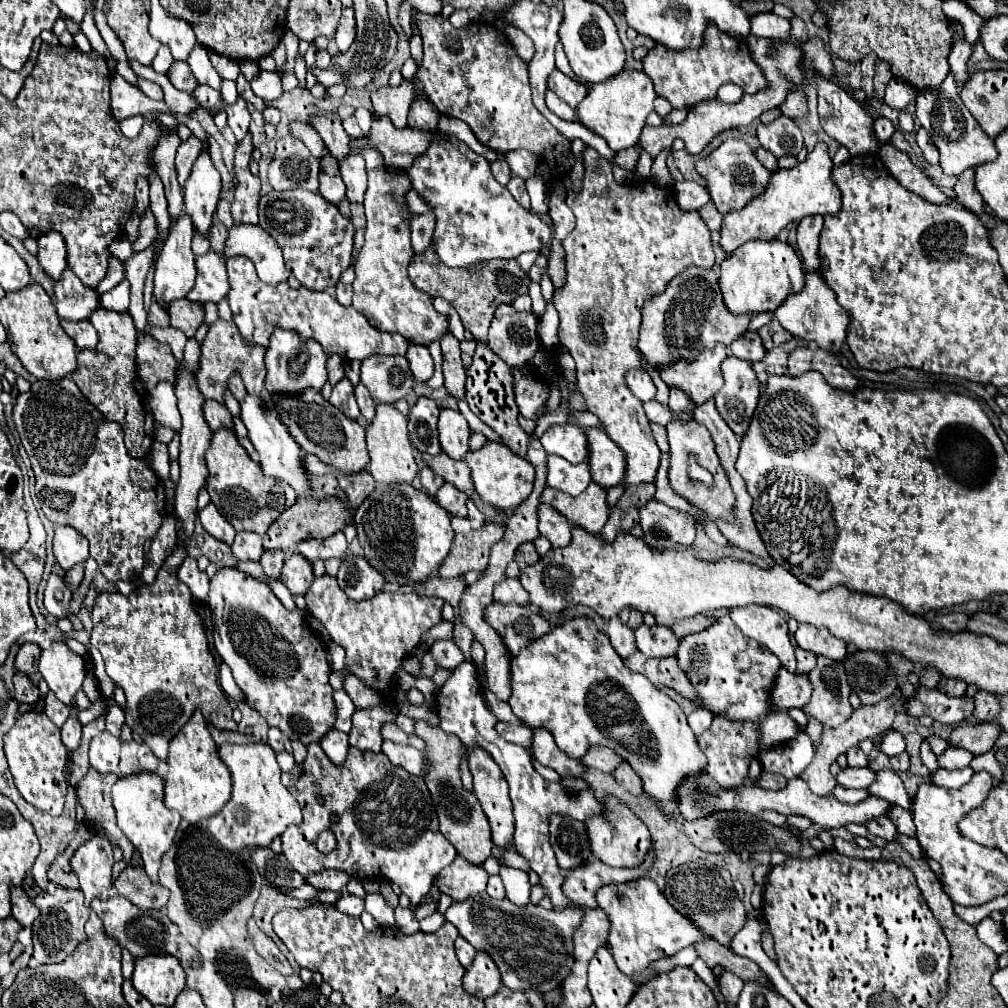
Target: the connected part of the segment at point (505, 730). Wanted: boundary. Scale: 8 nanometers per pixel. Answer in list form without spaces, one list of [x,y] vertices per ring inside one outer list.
[[[499,721],[497,723],[497,731],[501,733],[503,739],[507,741],[513,741],[517,745],[531,745],[531,735],[533,735],[533,729],[529,725],[509,725],[509,723],[503,723]]]

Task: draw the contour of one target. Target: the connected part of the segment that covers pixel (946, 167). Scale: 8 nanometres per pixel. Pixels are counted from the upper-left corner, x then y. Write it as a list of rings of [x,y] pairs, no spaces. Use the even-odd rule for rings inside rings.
[[[949,73],[945,77],[945,81],[937,88],[938,98],[933,98],[933,90],[918,91],[915,115],[921,121],[921,127],[925,127],[931,133],[931,137],[939,149],[941,169],[947,175],[957,177],[959,173],[963,173],[969,167],[977,167],[981,163],[993,161],[997,157],[997,149],[993,145],[993,139],[989,139],[987,133],[983,133],[983,129],[977,125],[977,121],[973,121],[973,115],[965,109],[954,83],[954,77]],[[935,117],[937,117],[937,123],[935,123]]]

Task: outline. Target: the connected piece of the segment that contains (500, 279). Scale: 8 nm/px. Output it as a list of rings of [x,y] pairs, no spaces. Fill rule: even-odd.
[[[425,249],[423,253],[415,253],[409,263],[409,279],[417,289],[423,289],[431,297],[447,299],[461,317],[465,329],[469,329],[475,341],[485,343],[487,329],[495,315],[497,305],[513,303],[519,295],[529,293],[531,277],[521,269],[517,259],[513,261],[485,261],[485,265],[477,265],[477,269],[449,269],[437,261],[437,253],[433,249]]]

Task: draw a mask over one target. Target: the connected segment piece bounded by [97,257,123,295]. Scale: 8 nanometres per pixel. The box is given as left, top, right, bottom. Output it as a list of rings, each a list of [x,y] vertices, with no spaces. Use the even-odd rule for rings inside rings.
[[[111,257],[111,259],[109,259],[109,271],[107,271],[105,279],[97,285],[97,293],[103,295],[105,291],[113,289],[113,287],[119,285],[121,281],[123,281],[123,265],[121,265],[121,261],[119,261],[117,257]]]

